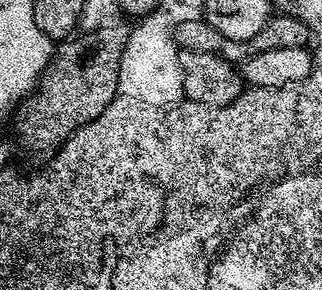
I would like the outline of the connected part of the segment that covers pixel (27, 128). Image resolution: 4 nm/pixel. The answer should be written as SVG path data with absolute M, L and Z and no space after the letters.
M119 21L114 27L77 33L56 44L53 57L46 65L33 94L24 100L25 112L17 123L17 135L27 150L56 152L78 127L95 121L95 117L99 117L99 113L103 113L103 109L107 109L107 105L118 98L120 58L127 48L130 30L130 24Z

